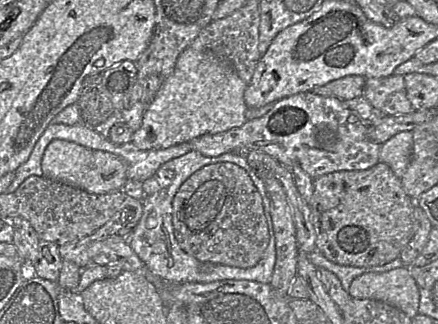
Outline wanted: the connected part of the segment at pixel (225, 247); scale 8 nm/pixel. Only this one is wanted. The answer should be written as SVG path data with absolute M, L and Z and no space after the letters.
M228 162L206 165L185 180L173 199L172 224L179 247L205 263L254 267L270 240L262 196L248 172Z

